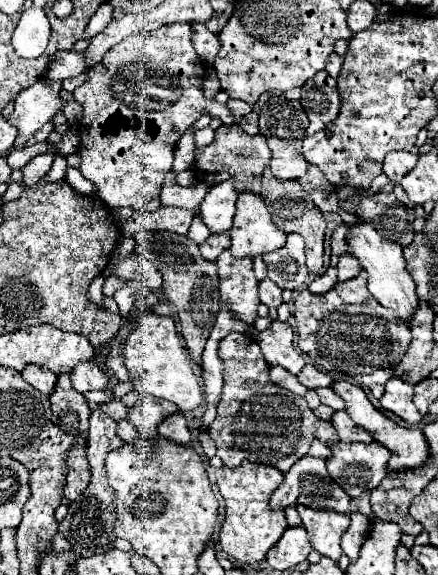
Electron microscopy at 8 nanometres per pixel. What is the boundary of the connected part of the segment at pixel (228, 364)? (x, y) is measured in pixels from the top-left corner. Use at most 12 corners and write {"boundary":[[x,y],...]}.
{"boundary":[[252,335],[218,345],[210,435],[224,465],[286,473],[338,433],[270,383]]}

